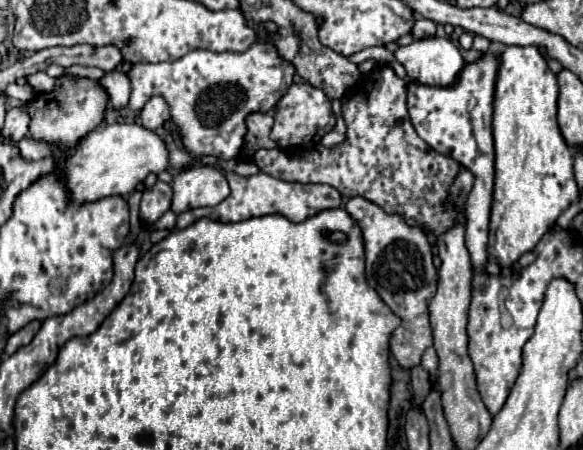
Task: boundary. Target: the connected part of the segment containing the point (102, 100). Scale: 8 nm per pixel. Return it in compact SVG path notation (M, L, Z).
M60 77L56 79L56 87L50 93L40 93L34 101L30 101L26 111L32 115L30 123L30 133L36 139L48 139L48 141L58 141L60 145L66 145L74 149L80 137L88 135L92 129L96 129L102 119L104 119L104 109L106 109L108 97L98 87L96 81L90 79L80 79L80 77Z

